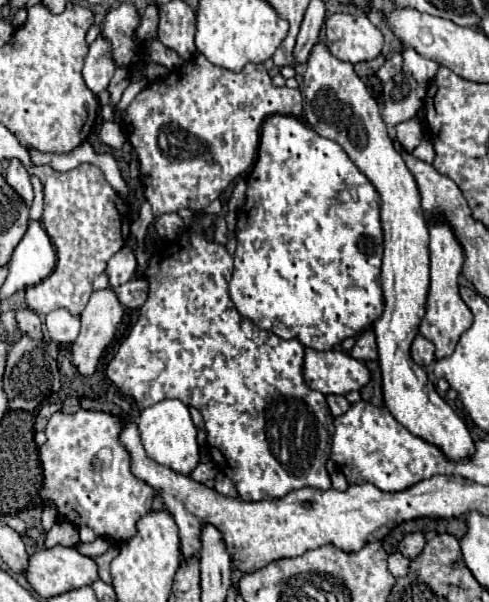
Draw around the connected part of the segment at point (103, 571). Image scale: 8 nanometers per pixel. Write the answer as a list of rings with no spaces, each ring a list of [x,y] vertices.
[[[117,547],[115,549],[111,549],[111,551],[107,551],[107,553],[103,553],[103,555],[97,555],[97,557],[91,557],[95,563],[97,563],[97,567],[99,567],[99,577],[105,581],[105,583],[111,583],[113,579],[111,579],[111,573],[109,573],[109,563],[111,563],[111,559],[117,555]]]

